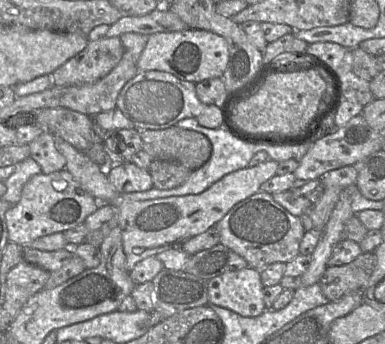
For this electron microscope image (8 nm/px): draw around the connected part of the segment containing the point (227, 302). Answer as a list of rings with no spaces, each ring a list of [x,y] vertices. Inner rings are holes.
[[[247,267],[208,280],[209,303],[229,309],[244,317],[256,317],[267,308],[260,270]]]

